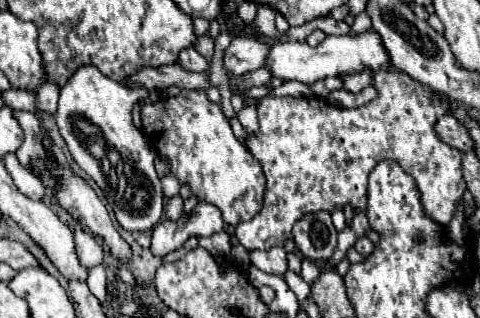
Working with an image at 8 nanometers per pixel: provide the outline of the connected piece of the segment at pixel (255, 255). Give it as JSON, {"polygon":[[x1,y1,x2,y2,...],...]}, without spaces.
{"polygon":[[271,248,265,252,253,250,251,264,267,274,285,274,287,272,287,252,283,248]]}

